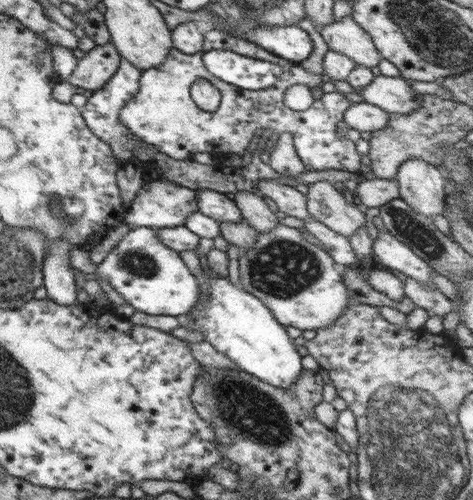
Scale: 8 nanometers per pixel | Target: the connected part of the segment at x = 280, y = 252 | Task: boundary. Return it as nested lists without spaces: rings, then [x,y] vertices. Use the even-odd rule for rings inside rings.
[[[278,223],[272,231],[258,233],[254,247],[242,251],[239,257],[239,279],[243,289],[265,303],[280,324],[314,331],[330,327],[350,305],[346,284],[334,269],[333,258],[309,243],[302,232]]]

